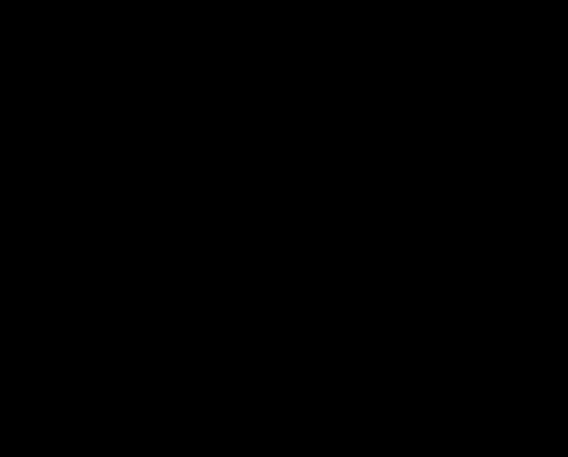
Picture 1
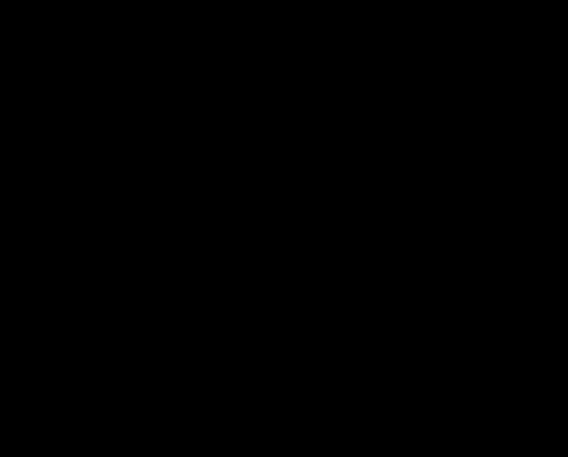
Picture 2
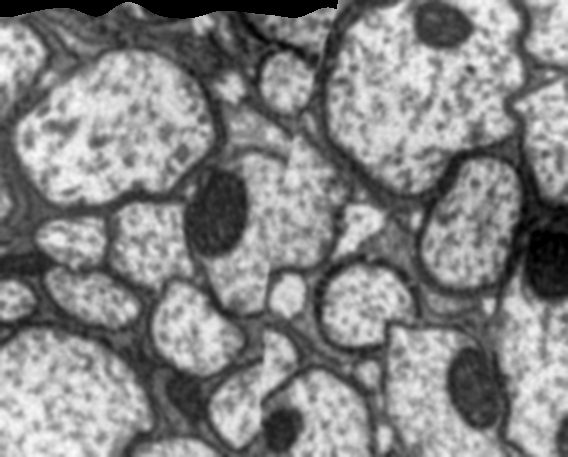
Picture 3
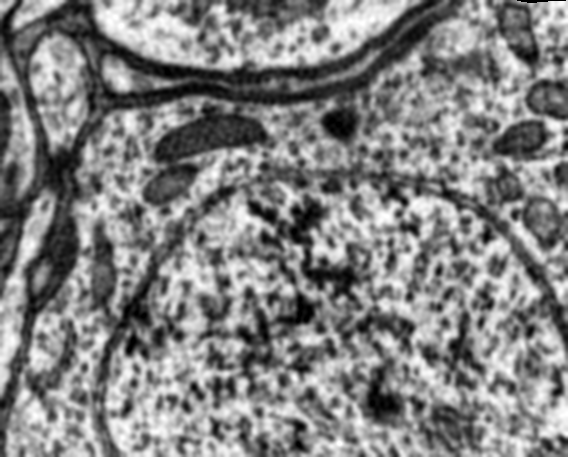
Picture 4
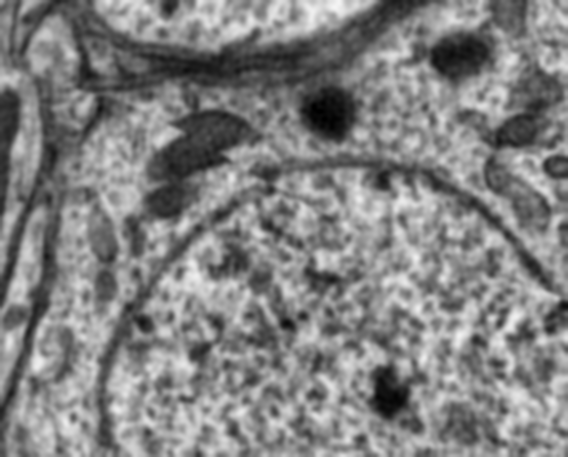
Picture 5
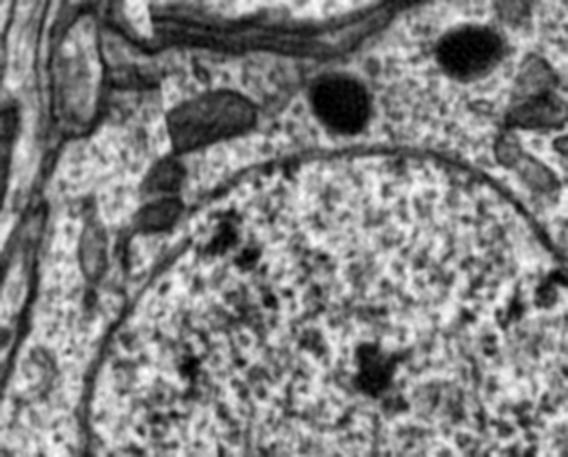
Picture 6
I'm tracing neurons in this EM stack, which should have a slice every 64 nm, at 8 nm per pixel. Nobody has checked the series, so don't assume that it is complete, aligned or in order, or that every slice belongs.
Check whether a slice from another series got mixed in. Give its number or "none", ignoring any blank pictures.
3

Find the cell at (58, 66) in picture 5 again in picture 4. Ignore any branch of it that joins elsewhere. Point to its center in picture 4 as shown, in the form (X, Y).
(59, 77)

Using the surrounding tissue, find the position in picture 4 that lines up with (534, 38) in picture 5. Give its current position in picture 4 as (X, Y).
(537, 45)

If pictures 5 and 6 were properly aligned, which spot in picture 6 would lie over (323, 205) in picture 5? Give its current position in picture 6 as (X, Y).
(341, 194)

